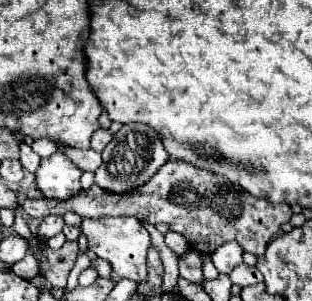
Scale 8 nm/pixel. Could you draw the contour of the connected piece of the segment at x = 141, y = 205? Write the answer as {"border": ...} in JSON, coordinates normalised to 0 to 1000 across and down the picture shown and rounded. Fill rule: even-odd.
{"border":[[[535,535],[465,615],[407,635],[407,641],[356,641],[298,615],[285,635],[260,635],[228,654],[228,668],[163,668],[163,661],[87,661],[67,674],[87,714],[99,721],[151,721],[151,714],[202,714],[208,701],[234,701],[260,721],[381,721],[420,714],[446,734],[478,734],[490,748],[535,741],[554,767],[580,774],[612,801],[612,827],[670,847],[683,827],[728,801],[760,801],[785,834],[837,854],[856,827],[856,807],[901,767],[901,748],[933,728],[933,694],[920,674],[862,674],[824,654],[804,654],[766,615],[740,615],[728,595],[702,595],[670,568],[612,555],[574,535]],[[369,654],[369,674],[362,674]]]}

